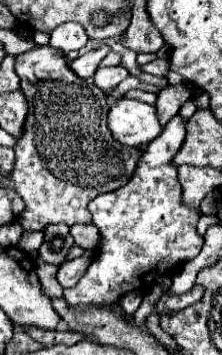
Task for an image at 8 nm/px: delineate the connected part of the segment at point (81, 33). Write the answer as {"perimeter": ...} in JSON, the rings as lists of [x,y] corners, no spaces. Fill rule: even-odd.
{"perimeter":[[[64,23],[60,27],[56,27],[50,35],[50,43],[54,49],[62,51],[62,53],[68,53],[68,51],[78,51],[86,45],[88,37],[86,37],[86,31],[84,27],[80,27],[78,23]]]}

